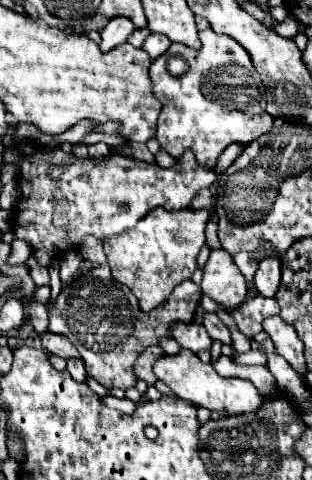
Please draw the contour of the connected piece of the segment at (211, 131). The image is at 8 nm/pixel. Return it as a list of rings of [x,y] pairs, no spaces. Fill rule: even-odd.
[[[212,30],[200,32],[200,50],[182,50],[182,54],[166,52],[158,56],[150,66],[150,78],[154,92],[162,98],[162,110],[158,117],[156,138],[160,146],[180,158],[186,148],[192,148],[198,162],[214,168],[222,150],[232,142],[252,142],[272,128],[272,116],[266,108],[264,82],[256,68],[252,68],[252,58],[236,40],[230,36],[220,36]],[[176,58],[184,62],[184,72],[172,74],[168,62]]]

